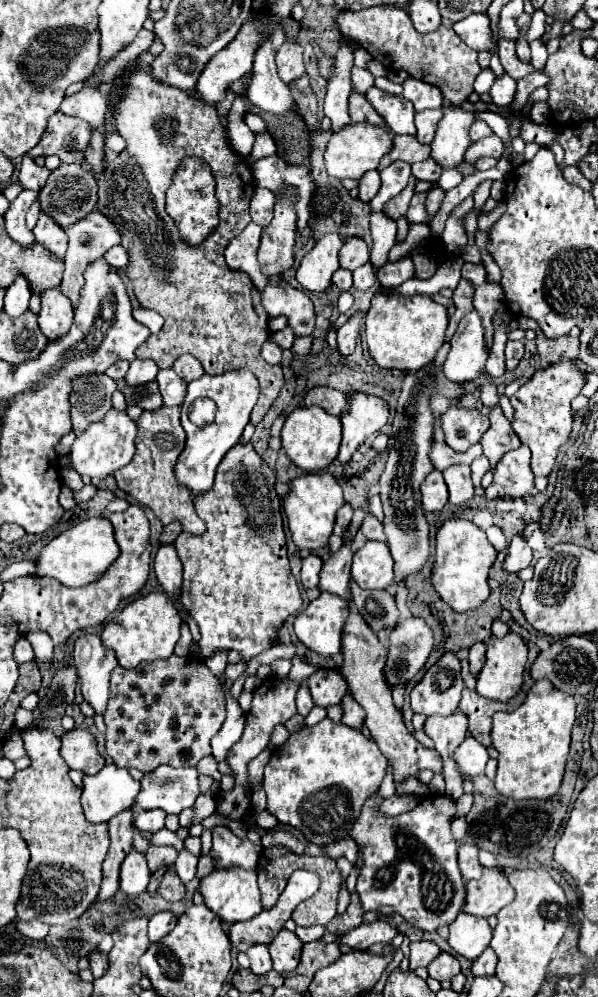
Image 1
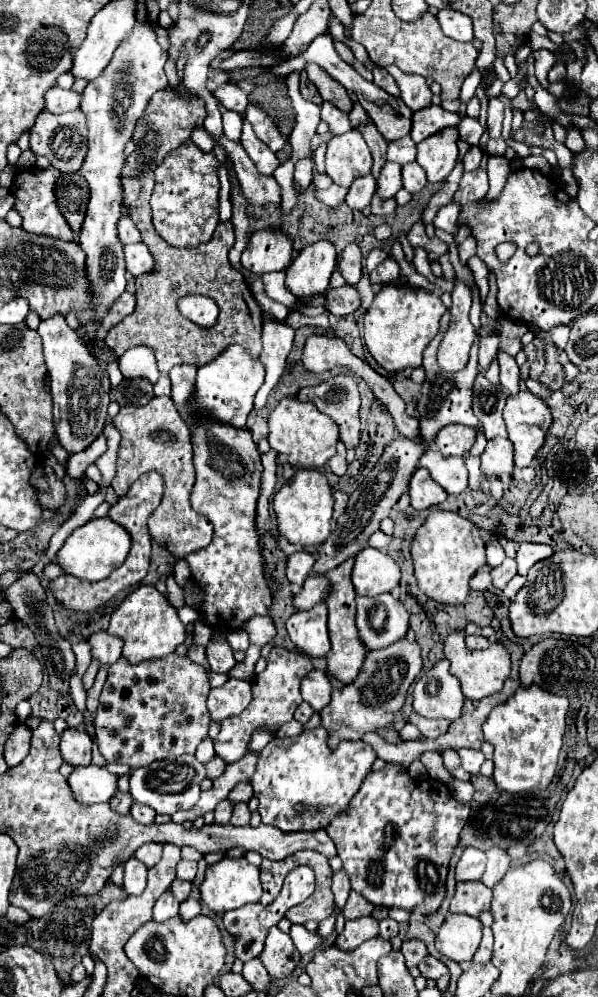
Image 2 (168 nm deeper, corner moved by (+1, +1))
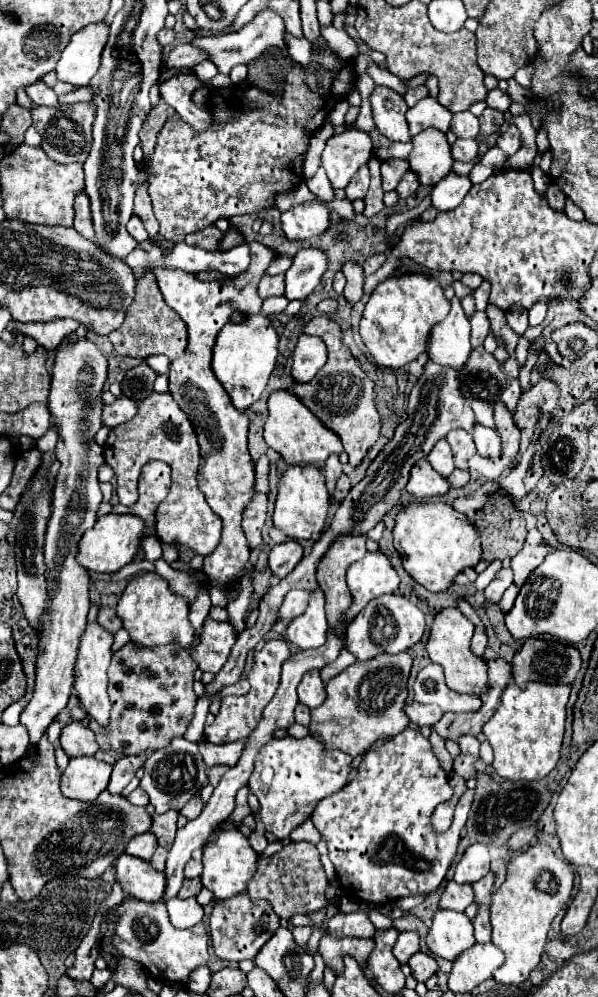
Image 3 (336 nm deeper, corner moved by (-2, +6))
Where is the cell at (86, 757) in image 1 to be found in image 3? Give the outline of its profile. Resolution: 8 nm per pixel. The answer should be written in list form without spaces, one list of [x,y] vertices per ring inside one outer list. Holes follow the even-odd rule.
[[[70,722],[68,726],[64,726],[60,744],[68,756],[94,756],[98,750],[94,732],[82,722]]]

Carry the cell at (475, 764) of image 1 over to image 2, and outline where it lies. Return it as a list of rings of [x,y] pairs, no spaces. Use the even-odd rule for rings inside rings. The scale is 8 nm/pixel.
[[[459,749],[457,753],[461,755],[461,767],[465,771],[469,771],[471,775],[477,775],[479,767],[485,761],[485,755],[481,751],[477,751],[477,749]]]

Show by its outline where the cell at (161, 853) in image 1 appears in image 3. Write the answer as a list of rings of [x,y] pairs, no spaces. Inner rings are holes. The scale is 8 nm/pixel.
[[[146,832],[146,834],[134,836],[134,838],[128,842],[126,852],[132,854],[132,856],[138,856],[138,858],[142,858],[142,860],[150,860],[150,856],[152,856],[154,850],[156,850],[156,846],[158,846],[156,836],[154,836],[152,832]]]

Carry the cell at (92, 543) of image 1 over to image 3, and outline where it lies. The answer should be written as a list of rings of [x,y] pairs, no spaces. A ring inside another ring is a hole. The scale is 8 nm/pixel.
[[[110,512],[106,516],[100,516],[96,520],[94,528],[82,536],[76,558],[78,558],[78,562],[82,562],[82,566],[86,570],[102,572],[102,574],[114,574],[134,560],[134,556],[138,554],[140,542],[144,538],[148,538],[150,534],[156,536],[156,530],[154,530],[154,526],[148,526],[142,518],[132,516],[132,514],[120,514],[118,516],[118,514]]]

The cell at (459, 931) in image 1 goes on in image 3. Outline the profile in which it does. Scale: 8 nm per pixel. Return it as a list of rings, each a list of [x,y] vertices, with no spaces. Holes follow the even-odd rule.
[[[438,910],[428,928],[426,946],[434,956],[454,960],[460,952],[474,944],[474,926],[464,912]]]

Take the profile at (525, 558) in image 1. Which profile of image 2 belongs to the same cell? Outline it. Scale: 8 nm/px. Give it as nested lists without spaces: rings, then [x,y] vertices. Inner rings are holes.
[[[505,557],[505,561],[503,561],[499,567],[491,569],[493,585],[495,585],[497,589],[503,589],[515,575],[517,575],[517,561],[515,561],[513,557]]]

